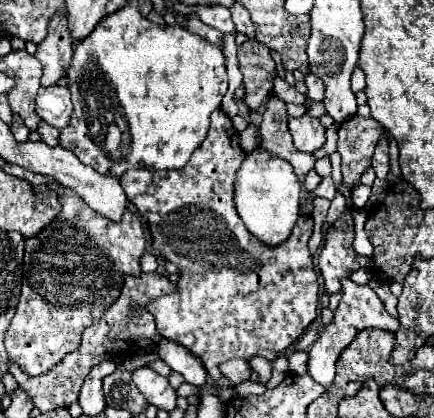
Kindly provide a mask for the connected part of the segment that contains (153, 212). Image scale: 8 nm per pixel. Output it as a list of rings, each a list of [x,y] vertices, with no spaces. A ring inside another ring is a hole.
[[[216,110],[210,118],[212,124],[206,140],[182,170],[152,172],[138,168],[124,172],[120,182],[128,200],[148,220],[154,248],[168,262],[174,262],[180,268],[178,292],[156,298],[148,304],[148,310],[156,318],[156,328],[164,338],[186,346],[202,360],[208,376],[220,388],[216,396],[222,398],[222,402],[228,402],[234,396],[234,384],[220,376],[218,366],[230,358],[252,358],[262,350],[272,350],[278,354],[288,350],[316,318],[318,282],[312,268],[312,256],[308,252],[308,240],[314,226],[312,216],[302,216],[296,222],[288,242],[274,248],[258,242],[256,236],[248,234],[246,226],[240,222],[234,204],[234,180],[246,154],[238,144],[238,132],[230,126],[230,118],[222,110]]]

